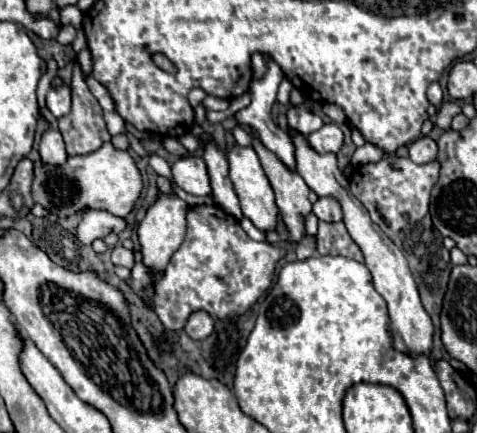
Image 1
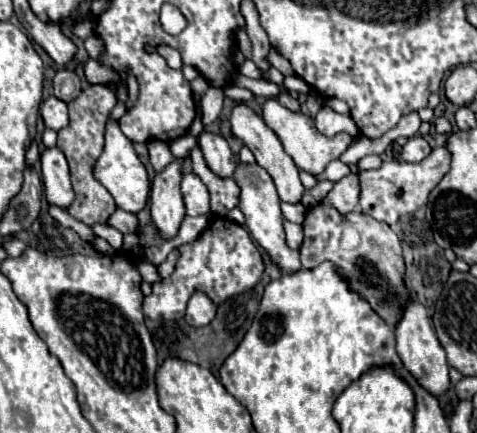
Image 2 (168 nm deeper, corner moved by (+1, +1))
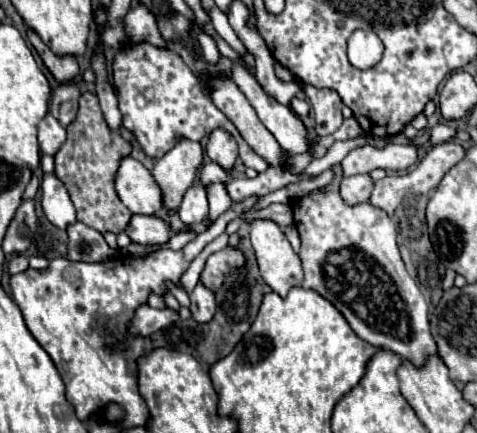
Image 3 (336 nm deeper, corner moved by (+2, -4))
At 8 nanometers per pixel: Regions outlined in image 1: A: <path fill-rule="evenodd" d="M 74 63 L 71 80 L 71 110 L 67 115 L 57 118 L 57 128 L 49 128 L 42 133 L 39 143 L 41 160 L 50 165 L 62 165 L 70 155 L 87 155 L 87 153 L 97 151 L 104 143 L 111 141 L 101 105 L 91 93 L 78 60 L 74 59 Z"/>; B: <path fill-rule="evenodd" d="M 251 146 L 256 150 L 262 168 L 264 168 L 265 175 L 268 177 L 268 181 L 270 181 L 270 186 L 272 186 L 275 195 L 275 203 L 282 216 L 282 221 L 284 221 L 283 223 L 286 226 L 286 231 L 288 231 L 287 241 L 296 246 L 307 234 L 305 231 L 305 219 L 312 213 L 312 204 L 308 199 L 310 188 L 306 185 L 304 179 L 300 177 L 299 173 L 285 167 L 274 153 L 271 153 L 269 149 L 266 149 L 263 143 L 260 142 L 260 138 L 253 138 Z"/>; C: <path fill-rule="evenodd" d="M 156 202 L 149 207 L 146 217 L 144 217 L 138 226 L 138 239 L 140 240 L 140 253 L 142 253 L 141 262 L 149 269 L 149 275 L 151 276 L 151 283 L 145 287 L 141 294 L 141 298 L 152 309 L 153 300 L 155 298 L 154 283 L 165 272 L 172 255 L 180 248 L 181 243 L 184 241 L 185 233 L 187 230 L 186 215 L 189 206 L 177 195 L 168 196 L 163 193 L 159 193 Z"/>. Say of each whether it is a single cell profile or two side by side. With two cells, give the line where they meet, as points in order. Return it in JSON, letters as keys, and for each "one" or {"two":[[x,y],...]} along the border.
{"A":{"two":[[56,129],[59,131],[64,141],[65,151],[69,155]]},"B":"one","C":"one"}

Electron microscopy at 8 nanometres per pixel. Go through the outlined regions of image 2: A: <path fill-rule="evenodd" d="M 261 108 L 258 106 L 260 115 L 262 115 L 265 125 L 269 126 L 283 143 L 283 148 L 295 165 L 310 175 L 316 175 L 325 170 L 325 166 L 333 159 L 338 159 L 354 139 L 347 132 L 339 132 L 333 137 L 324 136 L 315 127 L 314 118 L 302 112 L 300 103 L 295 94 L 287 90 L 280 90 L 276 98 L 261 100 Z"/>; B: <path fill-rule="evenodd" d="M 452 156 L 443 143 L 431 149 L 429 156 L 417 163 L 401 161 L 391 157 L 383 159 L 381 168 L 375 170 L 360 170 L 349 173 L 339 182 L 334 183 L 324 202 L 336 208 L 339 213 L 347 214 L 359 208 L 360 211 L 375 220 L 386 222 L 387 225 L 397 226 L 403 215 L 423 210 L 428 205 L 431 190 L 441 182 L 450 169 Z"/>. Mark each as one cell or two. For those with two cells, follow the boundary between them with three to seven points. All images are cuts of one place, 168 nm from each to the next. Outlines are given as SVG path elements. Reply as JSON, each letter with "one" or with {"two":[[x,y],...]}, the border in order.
{"A":{"two":[[276,98],[289,109],[294,111],[300,110]]},"B":{"two":[[358,173],[359,190],[358,207]]}}

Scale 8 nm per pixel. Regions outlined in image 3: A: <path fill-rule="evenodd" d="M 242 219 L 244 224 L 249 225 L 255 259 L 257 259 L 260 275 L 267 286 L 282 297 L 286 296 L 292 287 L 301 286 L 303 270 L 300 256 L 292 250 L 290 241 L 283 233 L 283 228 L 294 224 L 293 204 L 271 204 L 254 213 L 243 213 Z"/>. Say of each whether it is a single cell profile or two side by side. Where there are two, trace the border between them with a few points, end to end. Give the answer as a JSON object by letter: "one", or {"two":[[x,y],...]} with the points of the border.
{"A":{"two":[[249,224],[257,217],[271,218],[282,228]]}}

